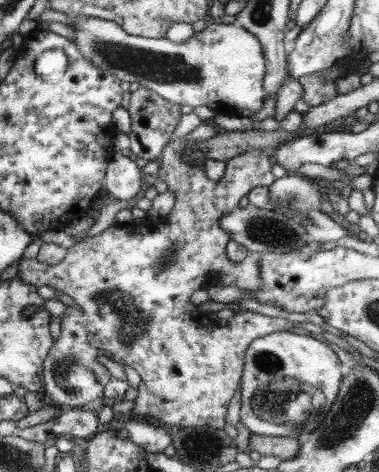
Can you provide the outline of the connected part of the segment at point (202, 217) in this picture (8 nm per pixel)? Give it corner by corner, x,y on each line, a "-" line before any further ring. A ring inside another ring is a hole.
202,122
195,130
189,132
186,136
169,143
162,152
163,163
160,165
160,172
157,174
158,181
165,181
169,192
173,192
175,196
175,204
171,208
167,217
155,218
150,217
146,222
129,222
128,224
113,224
106,230
103,230
100,234
97,234
89,239
85,239
81,242
75,243
71,246
65,258
61,260
57,265
47,265
43,262
39,262
36,258
27,259
22,258
18,263
17,277
21,281
31,284
33,286
52,286
57,291
63,290
65,294
68,294
70,298
76,302
73,307
67,306
64,312
63,320
61,322
61,335
58,340
55,341
53,348
50,350
50,356
46,357
45,368
43,369
43,394
46,398
52,402
59,404
63,408
77,408
82,407
91,400
97,400
97,398
105,398
105,386
108,381
107,367
101,364
98,360
99,355
107,357
112,362
115,362
117,366
130,366
135,369
141,377
141,382
138,386
138,395
134,400
132,413
139,414
139,416
145,416
146,419
158,422
161,425
169,426
181,426
181,427
200,427
210,426
216,429
222,429
225,424
225,414
227,414
227,404
233,399
235,395
235,389
240,386
241,377
244,367
244,356
249,345
253,344
255,339
262,336
269,335
280,331
291,331
295,326
291,320
284,320
279,317
270,317
259,312
253,312
252,310
241,309
238,312
234,312
234,316
228,320
228,322
221,322
216,320
216,316
212,314
199,314
199,305
195,305
195,294
199,294
199,289
208,288
212,285
213,276
221,272
221,286
236,286
240,289
257,291
263,286
261,281
261,256
263,253
253,253
248,250
247,256
241,262
231,262
227,258
227,243
235,242
235,239
231,238
231,234
222,226
222,218
233,209
239,208
239,200
244,196
247,196
253,188
257,186
271,187
275,182
275,176
272,174
272,162
269,159
269,154
265,152
259,152
258,154
249,154
249,152
241,153
237,156
226,161
226,170
224,176
220,180
209,180
206,176
206,172
203,168
194,168
191,165
183,163
183,144
187,140
205,140
207,138
213,138
215,134
221,132
221,128
216,126
213,122

